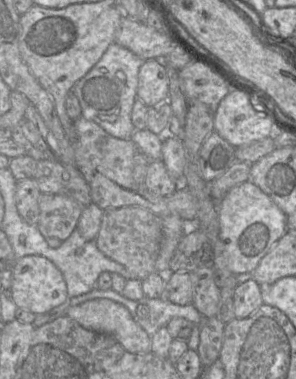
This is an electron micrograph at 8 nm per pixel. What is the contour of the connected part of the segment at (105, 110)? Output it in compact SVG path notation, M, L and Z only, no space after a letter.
M112 43L91 70L77 81L71 92L81 106L81 116L94 121L107 133L119 139L132 139L150 160L162 160L162 144L159 136L148 129L135 130L131 120L132 108L137 99L139 69L145 60L129 49Z

